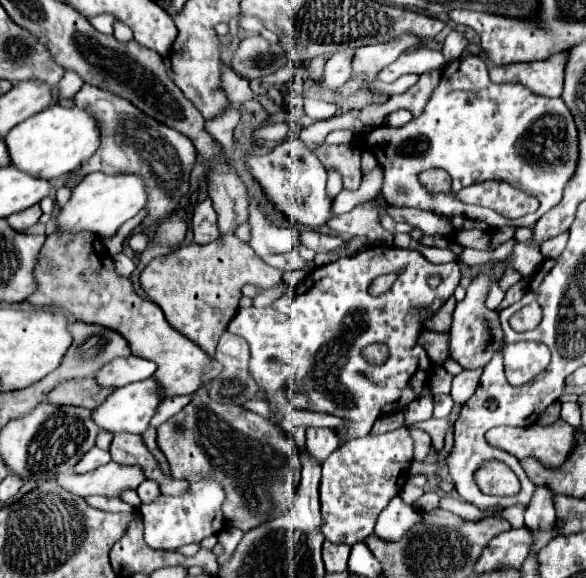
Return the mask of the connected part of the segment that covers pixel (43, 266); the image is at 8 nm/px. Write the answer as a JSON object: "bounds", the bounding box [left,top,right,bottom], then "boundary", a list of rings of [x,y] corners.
{"bounds":[27,233,221,397],"boundary":[[[57,233],[47,235],[33,269],[33,277],[37,281],[37,291],[27,297],[31,305],[59,307],[75,321],[117,331],[127,339],[133,355],[157,363],[153,379],[157,379],[155,383],[161,387],[165,397],[191,395],[201,383],[209,383],[213,375],[221,371],[221,365],[215,359],[205,355],[205,351],[201,351],[191,339],[185,339],[165,321],[163,311],[153,301],[135,293],[129,277],[117,275],[115,263],[101,237],[81,233],[71,243],[63,243]]]}

